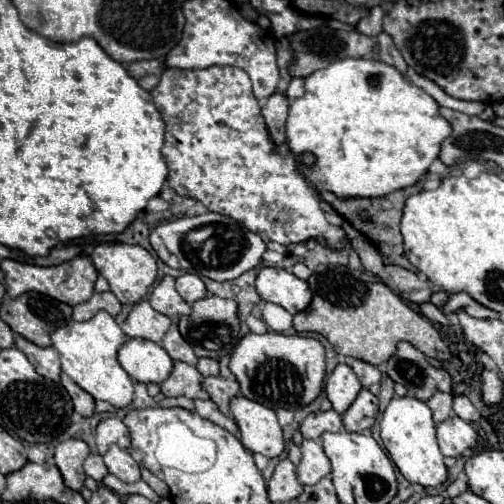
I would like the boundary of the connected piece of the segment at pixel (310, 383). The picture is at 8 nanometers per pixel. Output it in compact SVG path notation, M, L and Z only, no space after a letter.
M278 332L246 334L230 358L230 370L236 376L242 396L260 402L272 410L296 410L310 404L320 392L326 376L324 346L312 336L284 336Z

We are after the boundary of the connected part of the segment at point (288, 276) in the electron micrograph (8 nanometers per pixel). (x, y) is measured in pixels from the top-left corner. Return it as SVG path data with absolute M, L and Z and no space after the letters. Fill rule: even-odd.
M262 268L256 276L256 292L266 302L274 302L290 314L298 314L312 300L308 282L284 268Z

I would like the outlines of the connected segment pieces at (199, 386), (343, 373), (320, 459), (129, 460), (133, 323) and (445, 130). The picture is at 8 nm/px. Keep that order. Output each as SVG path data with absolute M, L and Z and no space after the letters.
M174 362L174 370L166 382L160 384L164 396L186 396L186 398L210 398L204 390L204 376L196 366Z
M338 364L326 380L326 396L338 414L344 414L348 410L360 390L362 384L348 364Z
M304 440L302 446L302 460L298 464L298 480L302 484L316 484L324 476L330 474L330 460L324 454L324 448L316 440Z
M112 446L104 454L104 464L114 476L118 476L124 482L140 480L140 466L136 464L136 460L126 450L122 450L118 446Z
M142 300L128 314L128 318L122 324L122 330L130 338L144 338L144 340L160 342L162 336L168 332L170 324L172 322L170 322L168 316L156 312L148 304L148 300Z
M344 58L344 60L336 60L330 66L326 66L324 70L316 70L316 74L310 74L306 78L306 92L304 96L294 100L294 106L290 106L290 114L288 114L288 122L286 122L286 138L288 138L288 148L296 154L300 152L312 152L316 156L316 164L308 168L306 176L308 180L320 190L328 190L334 192L338 198L352 198L352 196L362 196L362 198L376 198L376 196L386 196L394 190L406 188L416 184L430 168L430 164L438 158L440 154L440 146L442 142L452 134L452 126L448 124L446 118L440 116L440 106L438 102L426 94L422 88L414 86L412 82L408 82L394 66L388 66L384 62L378 60L368 60L368 58Z

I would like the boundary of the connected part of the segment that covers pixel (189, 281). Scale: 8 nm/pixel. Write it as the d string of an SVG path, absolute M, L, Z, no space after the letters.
M190 272L176 278L176 290L188 304L194 304L194 302L202 300L208 294L208 290L206 290L204 282L200 280L200 276L190 274Z

